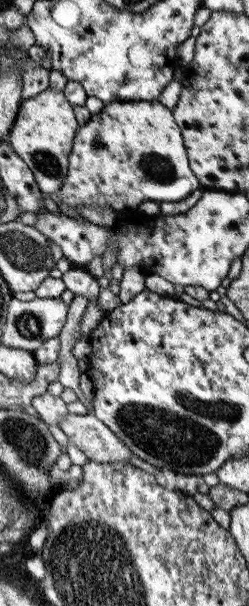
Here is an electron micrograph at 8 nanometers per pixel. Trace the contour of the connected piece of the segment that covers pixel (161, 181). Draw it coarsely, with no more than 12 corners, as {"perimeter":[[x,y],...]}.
{"perimeter":[[107,103],[77,129],[68,207],[126,214],[202,188],[172,110]]}

